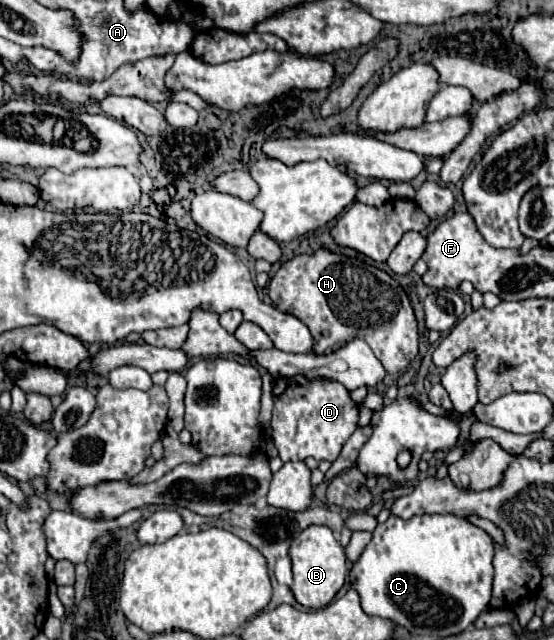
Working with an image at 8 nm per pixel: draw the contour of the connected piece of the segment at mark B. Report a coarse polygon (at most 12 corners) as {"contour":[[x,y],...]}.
{"contour":[[311,525],[289,549],[295,599],[331,603],[347,557],[333,531]]}

